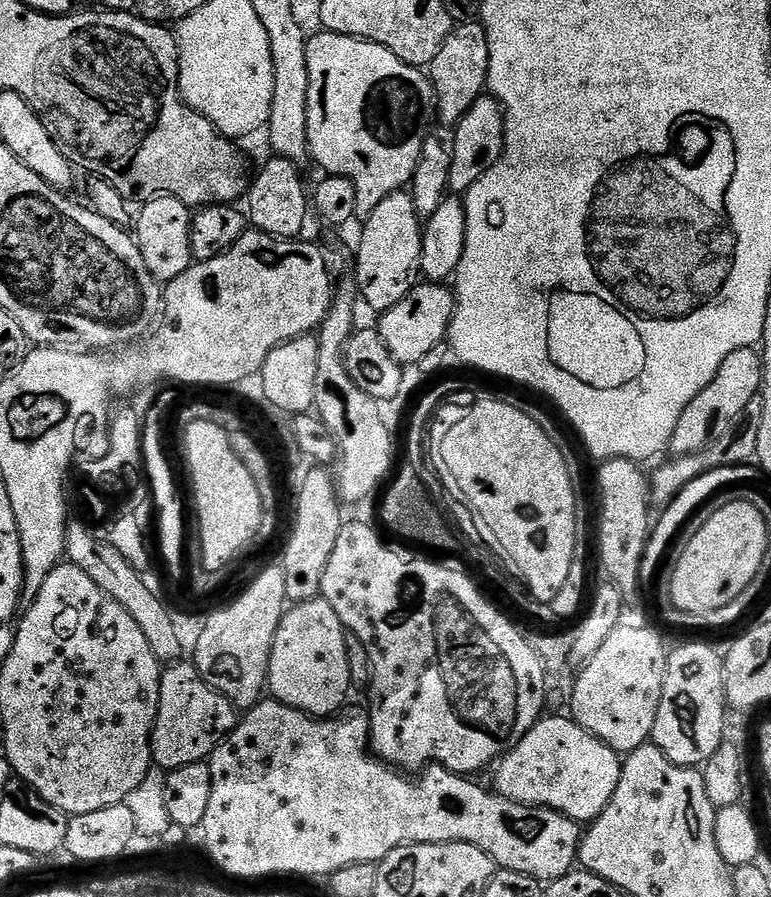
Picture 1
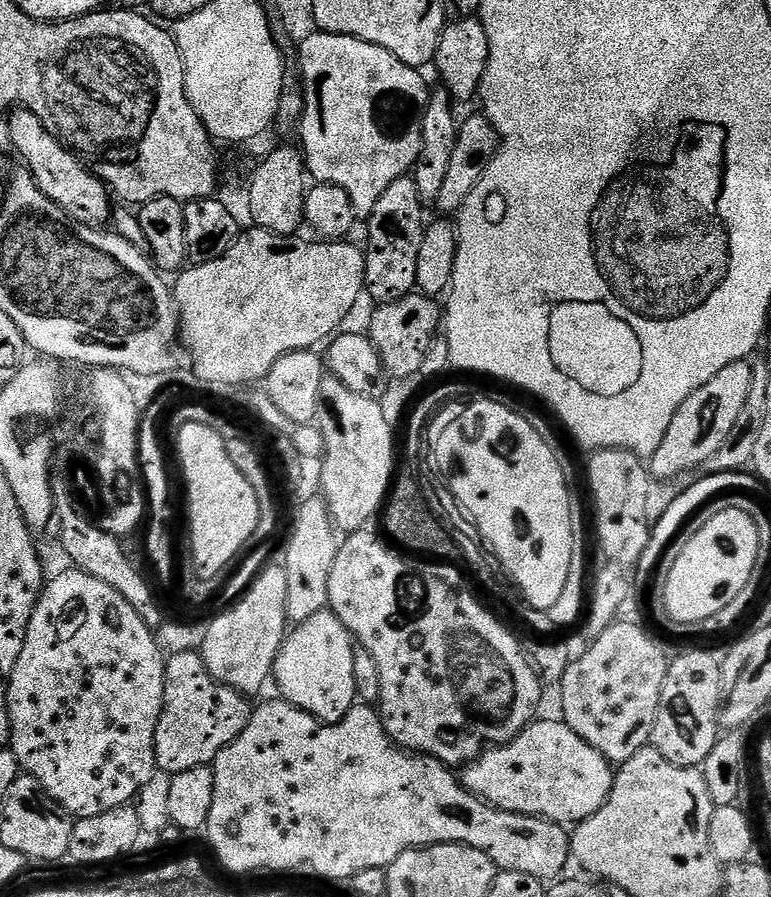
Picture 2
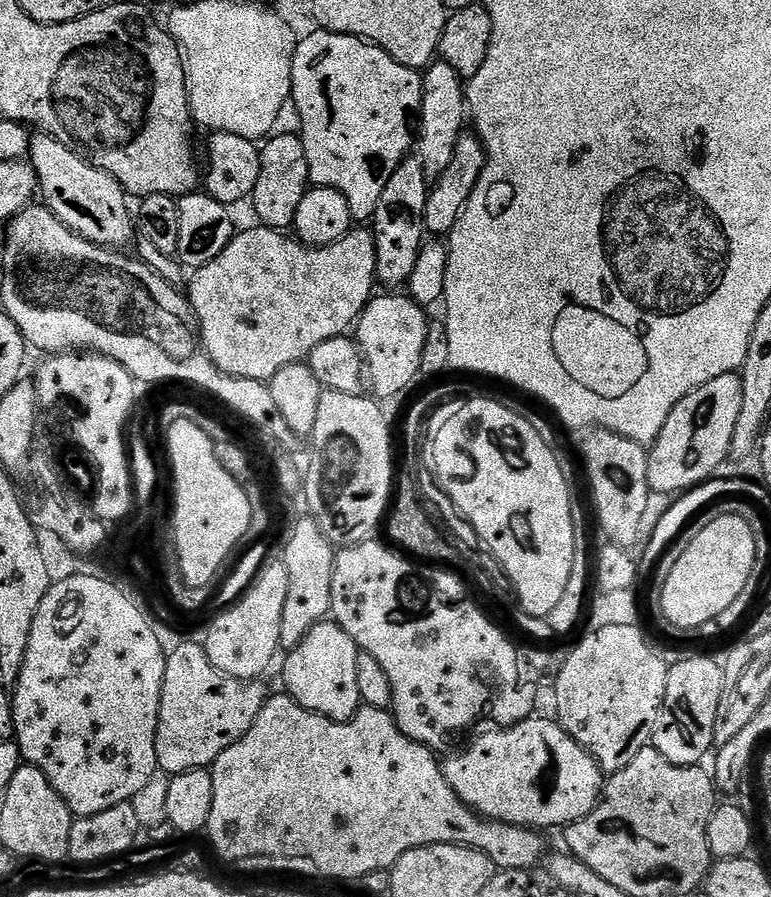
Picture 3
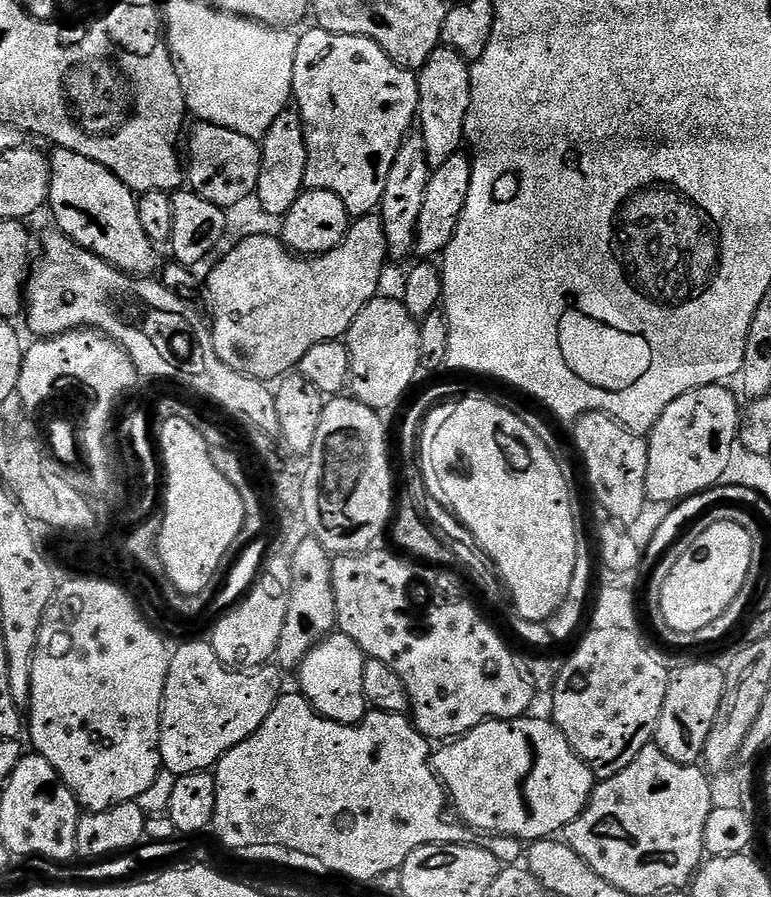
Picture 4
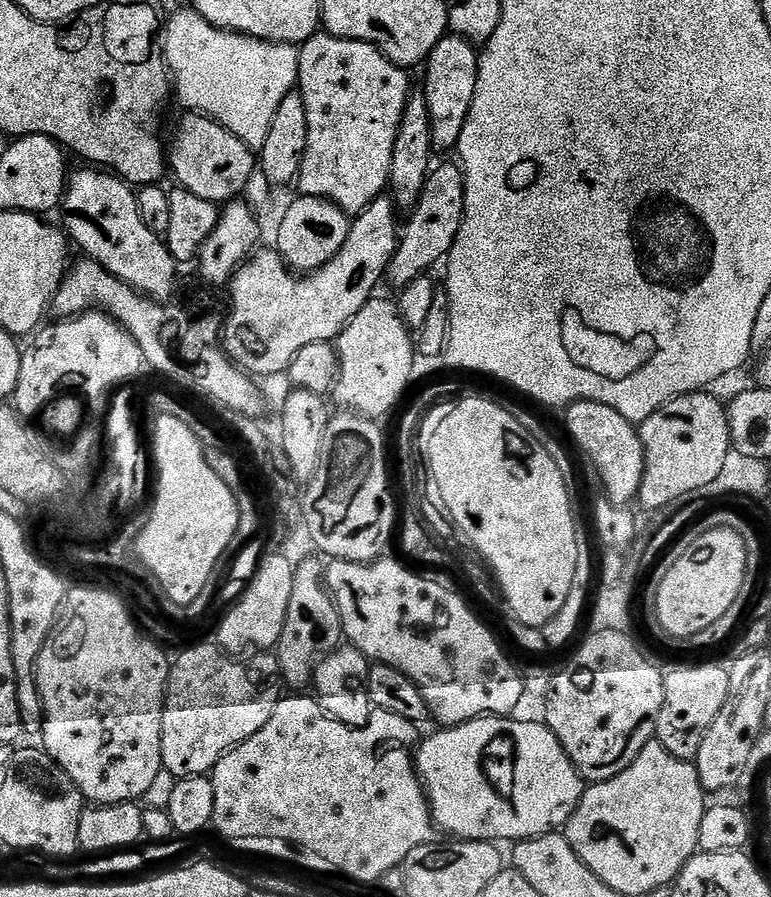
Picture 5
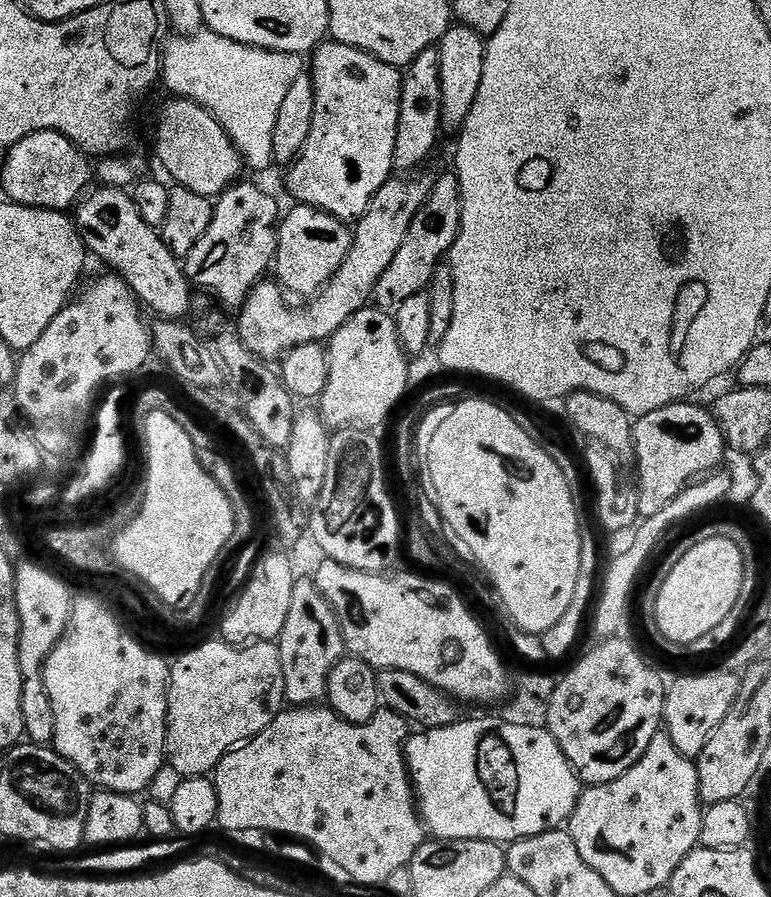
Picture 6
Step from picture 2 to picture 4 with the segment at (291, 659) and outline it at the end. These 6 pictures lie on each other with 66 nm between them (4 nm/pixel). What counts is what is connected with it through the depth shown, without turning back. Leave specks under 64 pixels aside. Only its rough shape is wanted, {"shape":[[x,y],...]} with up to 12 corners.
{"shape":[[337,630],[301,662],[298,691],[339,724],[370,709],[365,654]]}

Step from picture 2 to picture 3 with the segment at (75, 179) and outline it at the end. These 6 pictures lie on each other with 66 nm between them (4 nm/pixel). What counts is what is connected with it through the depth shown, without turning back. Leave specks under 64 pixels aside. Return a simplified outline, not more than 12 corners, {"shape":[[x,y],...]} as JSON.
{"shape":[[52,136],[31,137],[38,192],[103,248],[134,236],[128,193]]}

